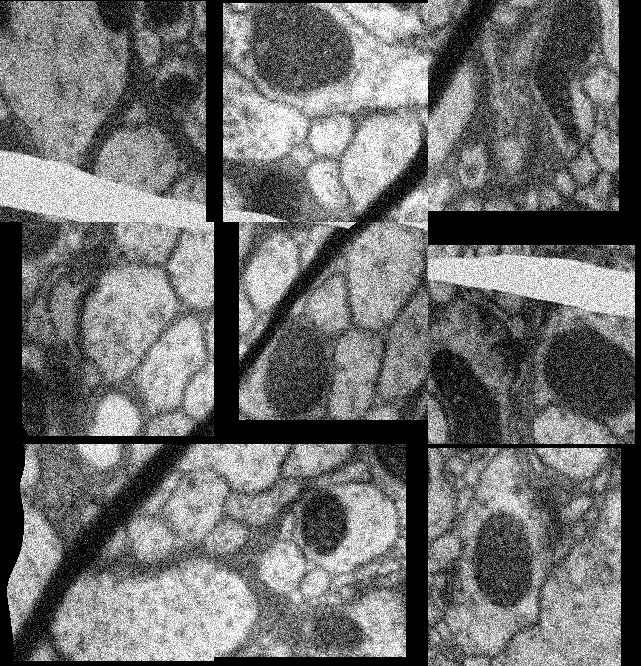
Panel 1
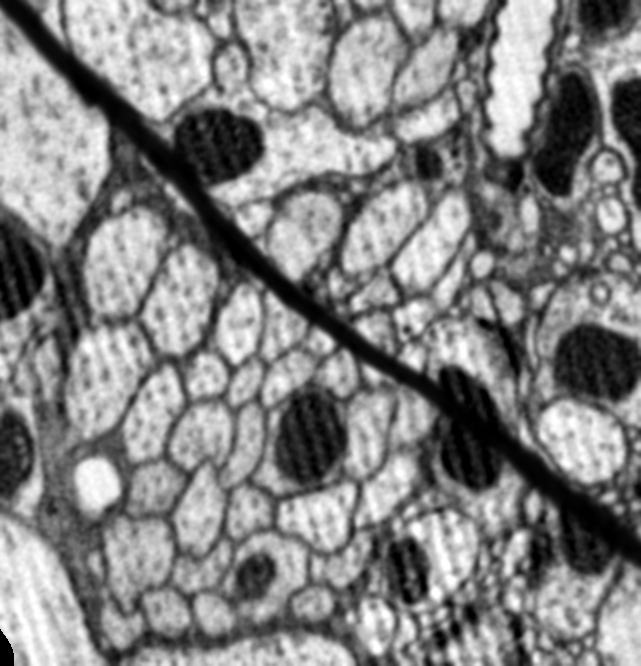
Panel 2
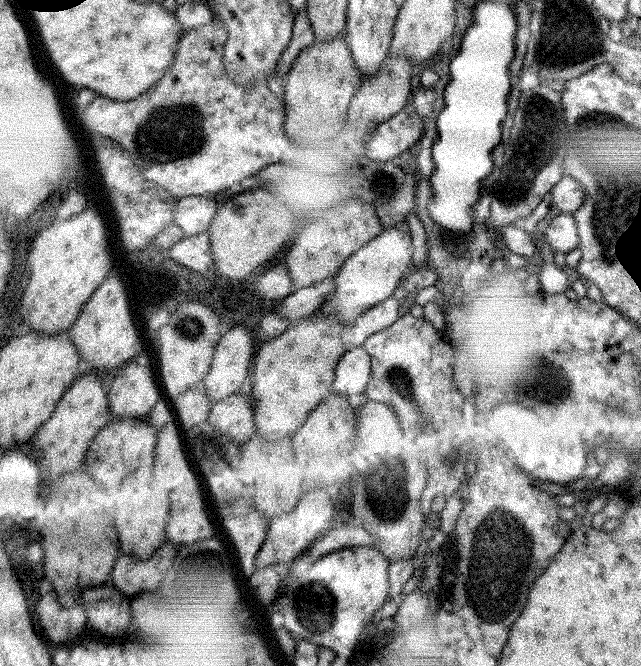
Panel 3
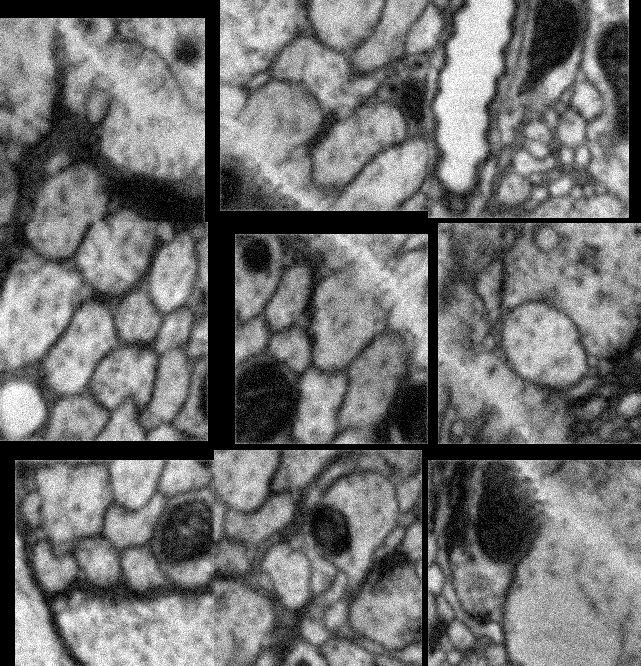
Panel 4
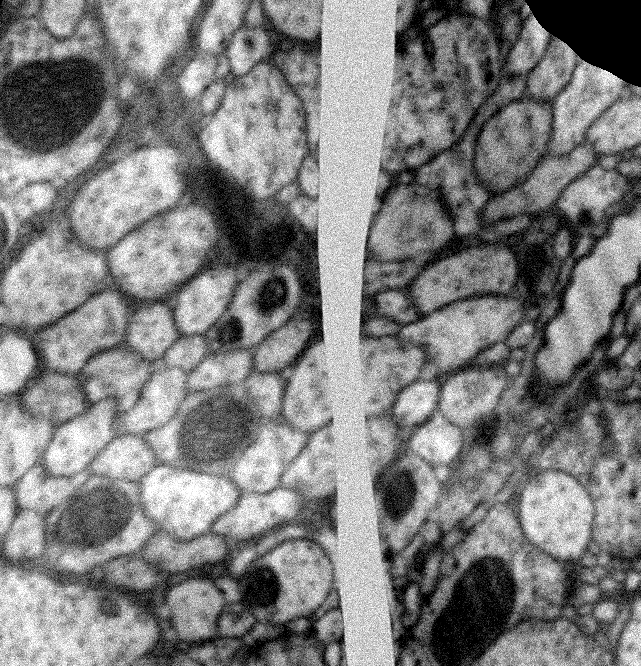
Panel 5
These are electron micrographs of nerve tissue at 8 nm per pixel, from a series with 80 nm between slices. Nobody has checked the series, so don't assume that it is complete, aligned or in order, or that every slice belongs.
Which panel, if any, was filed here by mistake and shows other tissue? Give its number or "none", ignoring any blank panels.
none

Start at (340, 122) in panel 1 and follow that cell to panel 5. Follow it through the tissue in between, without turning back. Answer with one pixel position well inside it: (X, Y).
(314, 181)

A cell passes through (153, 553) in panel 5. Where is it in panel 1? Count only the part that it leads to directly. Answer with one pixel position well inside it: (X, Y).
(261, 510)

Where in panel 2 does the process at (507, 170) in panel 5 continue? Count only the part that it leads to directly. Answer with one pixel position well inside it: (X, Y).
(369, 52)

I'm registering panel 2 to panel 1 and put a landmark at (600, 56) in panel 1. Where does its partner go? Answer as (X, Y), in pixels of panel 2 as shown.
(596, 136)

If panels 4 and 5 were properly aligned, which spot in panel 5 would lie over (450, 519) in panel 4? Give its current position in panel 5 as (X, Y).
(413, 607)

